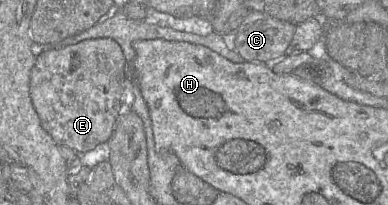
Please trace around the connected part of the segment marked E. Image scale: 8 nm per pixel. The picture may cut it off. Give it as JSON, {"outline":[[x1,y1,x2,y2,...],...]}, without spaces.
{"outline":[[112,38,85,39,75,44,46,48,36,56,30,75,30,97,42,127,58,145,70,147,78,153,108,142,118,116,124,110,122,93,128,69,121,46]]}

